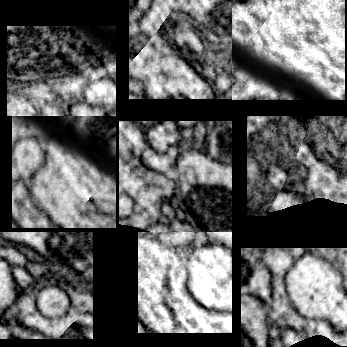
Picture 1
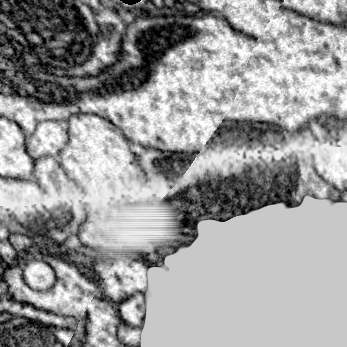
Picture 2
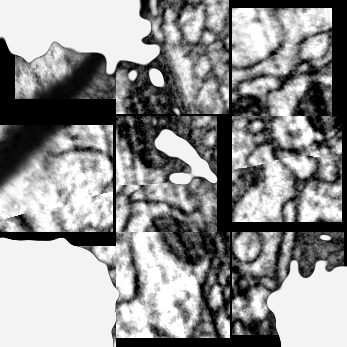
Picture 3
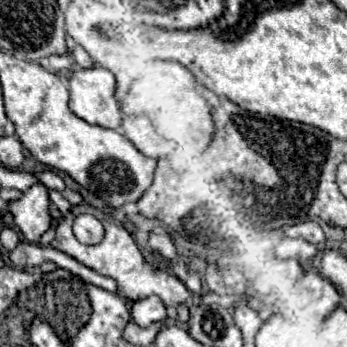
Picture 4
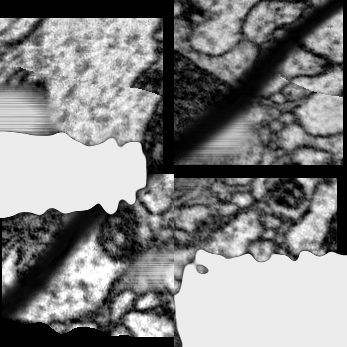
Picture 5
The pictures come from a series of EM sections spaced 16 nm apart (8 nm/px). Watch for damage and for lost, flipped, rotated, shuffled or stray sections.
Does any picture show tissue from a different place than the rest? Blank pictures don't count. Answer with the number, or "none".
none

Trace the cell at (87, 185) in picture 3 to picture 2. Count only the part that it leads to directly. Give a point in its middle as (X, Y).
(98, 157)

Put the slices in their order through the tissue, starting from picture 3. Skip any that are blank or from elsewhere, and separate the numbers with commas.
3, 4, 5, 1, 2

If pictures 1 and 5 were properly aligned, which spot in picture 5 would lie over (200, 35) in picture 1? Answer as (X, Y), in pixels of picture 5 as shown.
(188, 202)

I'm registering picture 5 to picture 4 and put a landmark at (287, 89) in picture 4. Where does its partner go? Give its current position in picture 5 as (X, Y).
(121, 107)

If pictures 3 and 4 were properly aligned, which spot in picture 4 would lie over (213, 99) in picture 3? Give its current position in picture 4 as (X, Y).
(226, 286)

